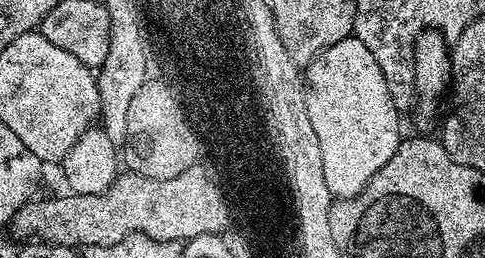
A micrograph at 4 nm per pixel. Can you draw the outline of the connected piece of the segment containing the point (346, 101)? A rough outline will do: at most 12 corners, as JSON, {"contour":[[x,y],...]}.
{"contour":[[356,36],[307,68],[307,112],[334,199],[354,198],[403,140]]}

